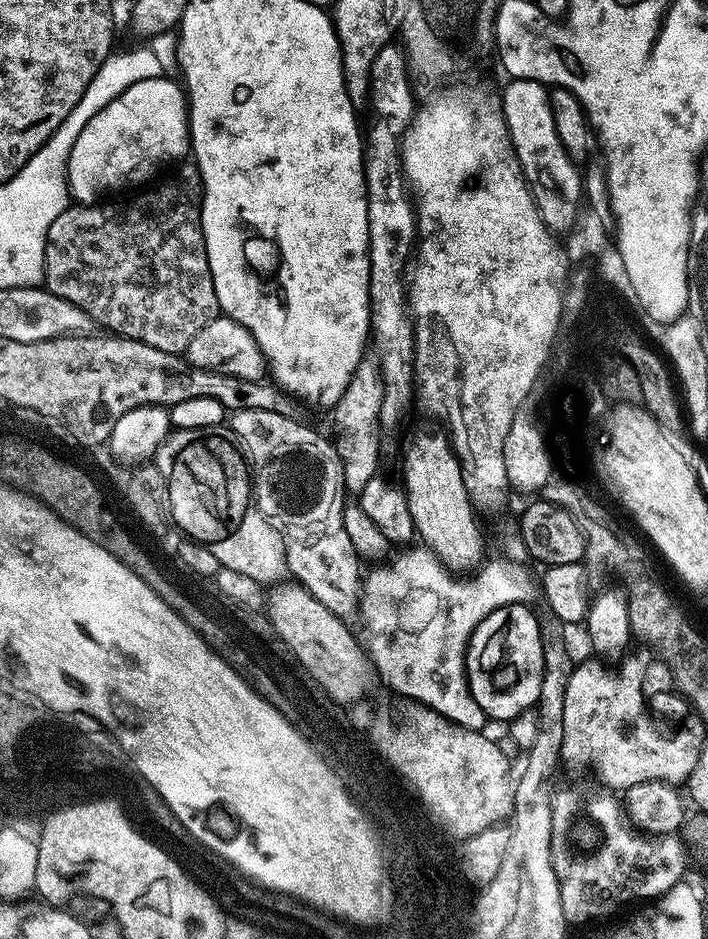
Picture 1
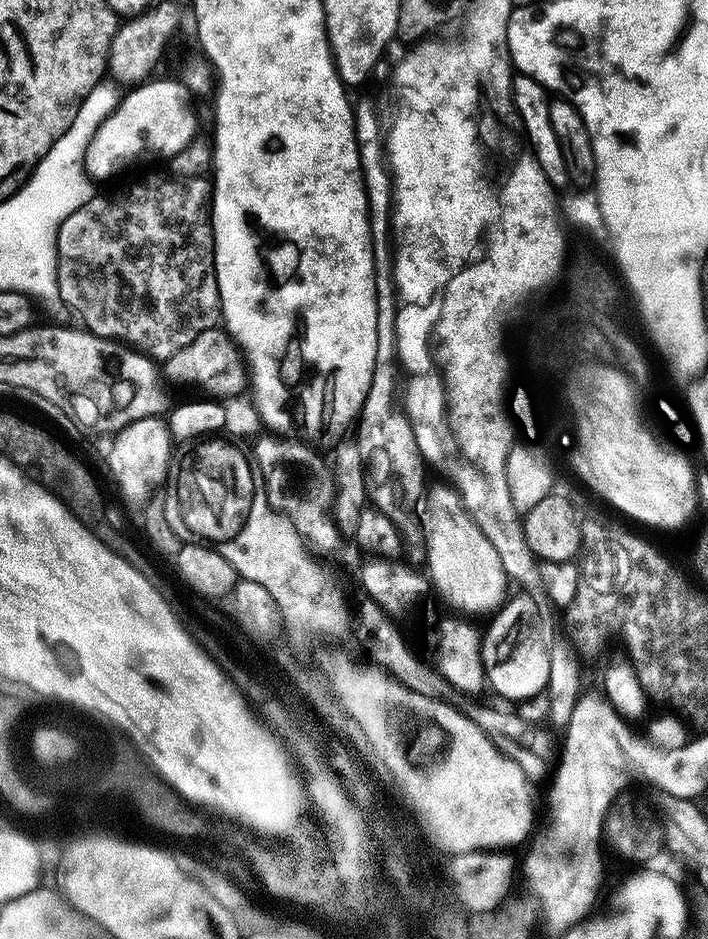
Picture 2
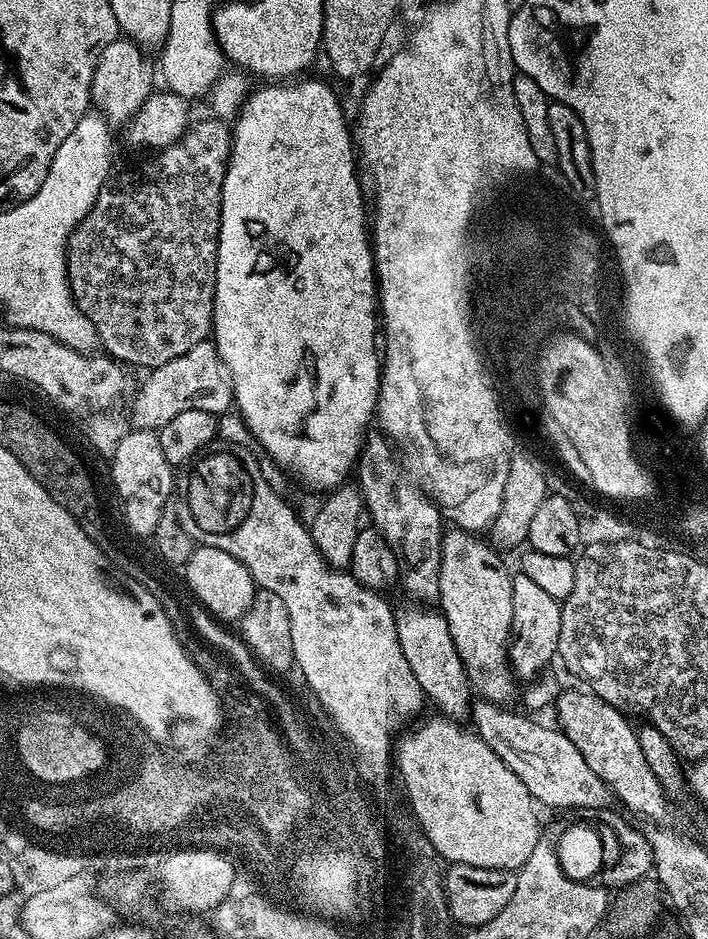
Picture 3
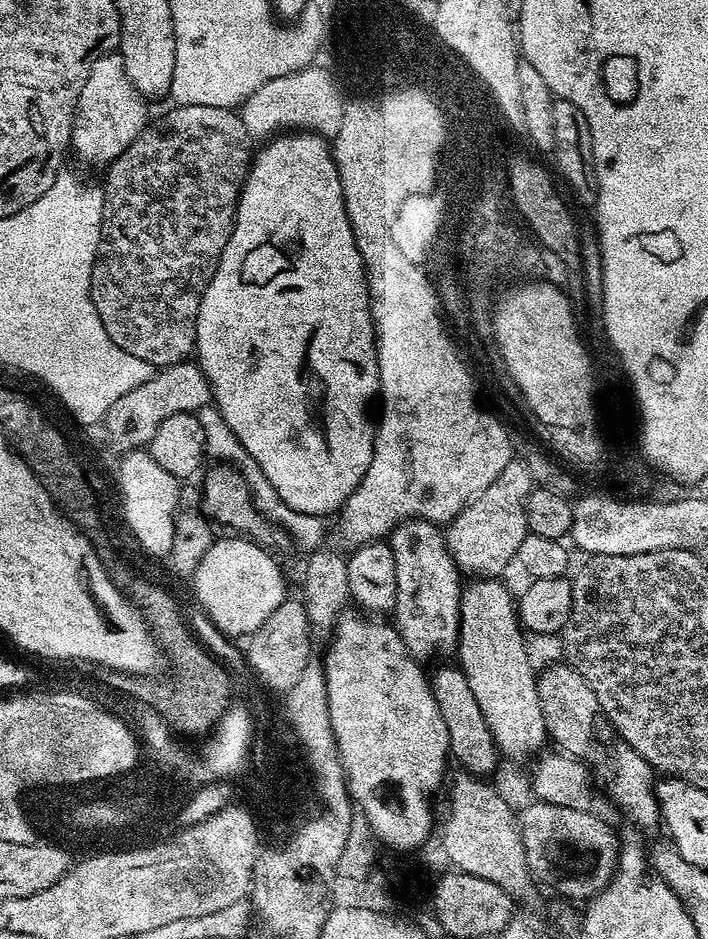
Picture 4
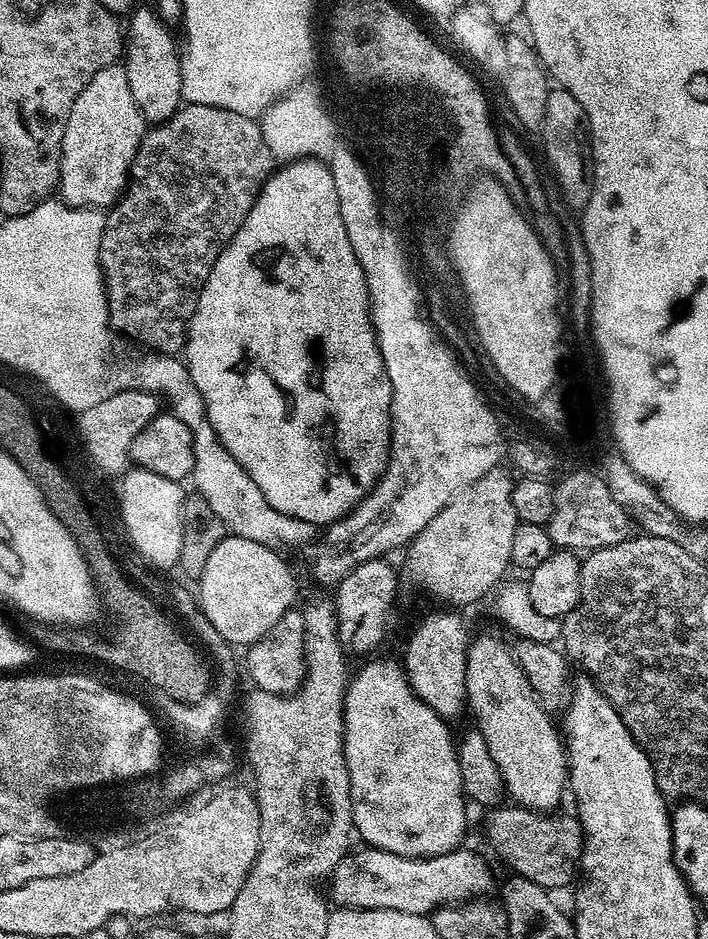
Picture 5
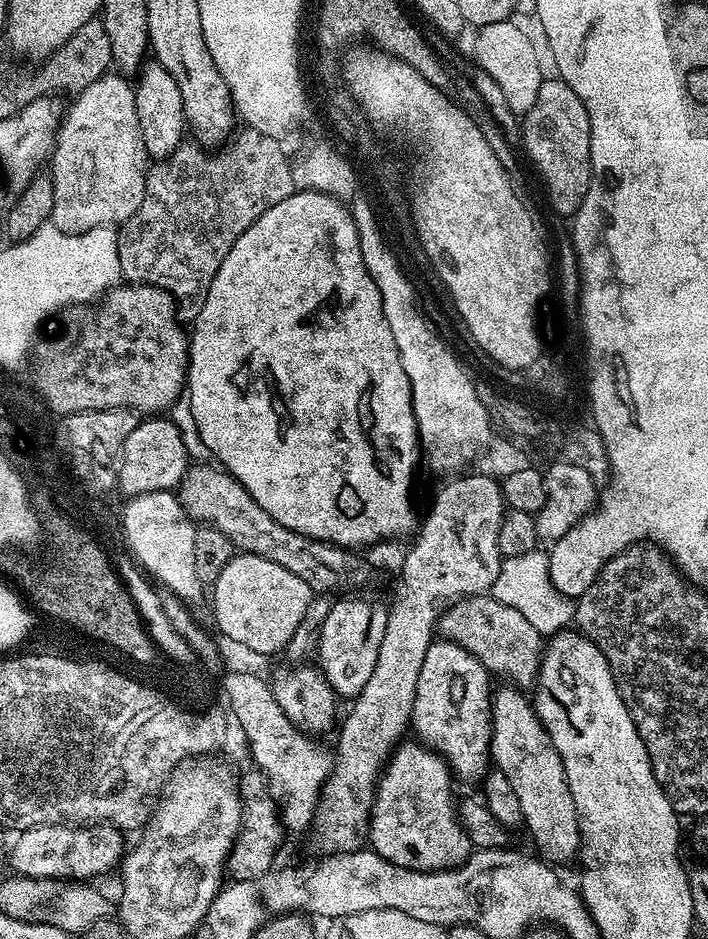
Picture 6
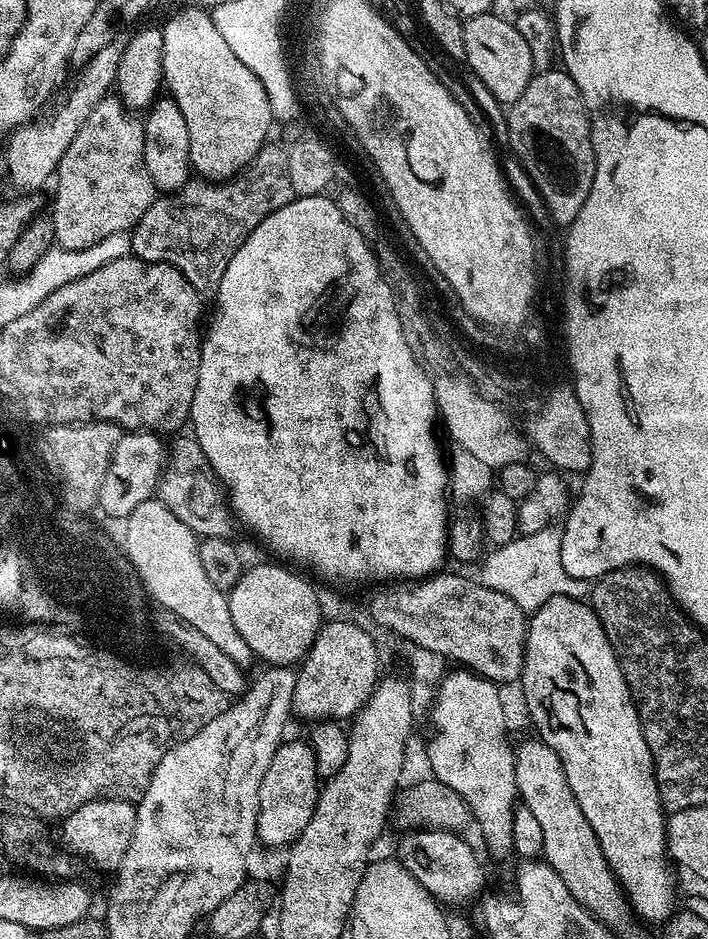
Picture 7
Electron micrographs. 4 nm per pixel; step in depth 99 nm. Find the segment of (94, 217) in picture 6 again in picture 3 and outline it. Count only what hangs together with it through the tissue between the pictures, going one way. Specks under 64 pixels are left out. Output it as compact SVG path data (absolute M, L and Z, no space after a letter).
M118 38L114 42L110 42L110 46L106 46L106 50L102 50L102 58L98 58L98 66L94 70L94 78L92 79L92 104L95 105L102 113L105 120L113 125L127 125L128 121L135 117L137 110L147 102L149 96L154 91L152 85L152 72L154 76L154 64L144 57L145 49L141 47L137 41L127 38Z

